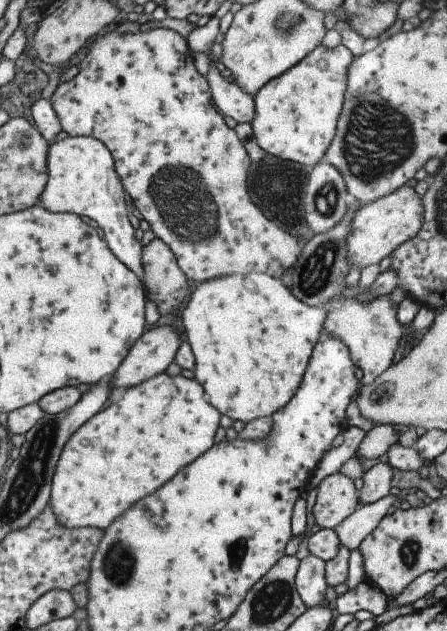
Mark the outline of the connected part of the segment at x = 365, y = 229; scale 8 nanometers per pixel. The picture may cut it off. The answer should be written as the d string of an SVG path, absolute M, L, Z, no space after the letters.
M404 184L388 195L375 199L369 204L361 204L356 210L346 237L345 248L348 251L346 261L351 267L364 269L367 265L379 263L392 253L398 245L414 237L422 225L422 201L414 189Z

